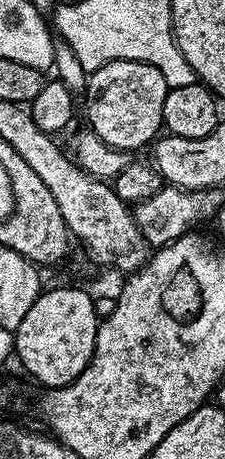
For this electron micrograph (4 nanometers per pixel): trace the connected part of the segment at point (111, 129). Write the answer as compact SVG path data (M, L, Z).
M112 60L89 75L89 84L85 87L83 102L89 114L88 126L107 145L126 153L134 153L140 147L148 148L163 131L163 101L170 87L159 68L137 60Z

